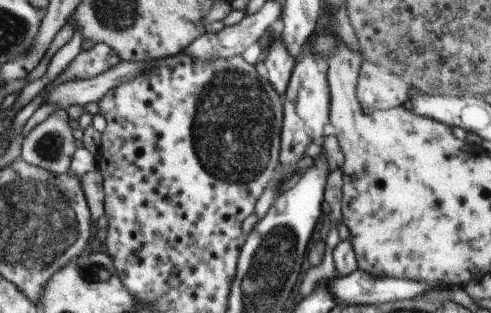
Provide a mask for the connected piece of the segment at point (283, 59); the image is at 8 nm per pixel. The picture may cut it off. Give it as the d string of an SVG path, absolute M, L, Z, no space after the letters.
M279 37L273 40L266 49L263 65L267 71L267 81L271 82L278 96L283 98L295 61L287 53Z

